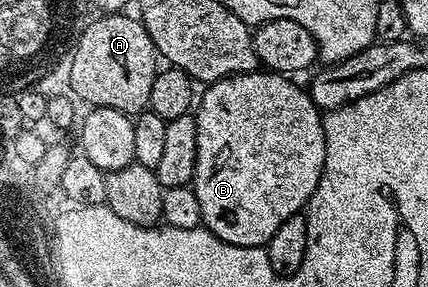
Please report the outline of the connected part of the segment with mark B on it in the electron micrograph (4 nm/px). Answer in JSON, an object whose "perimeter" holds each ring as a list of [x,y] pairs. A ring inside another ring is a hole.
{"perimeter":[[[266,69],[248,71],[242,75],[229,75],[225,79],[217,79],[206,88],[203,96],[198,96],[197,106],[193,111],[193,122],[197,129],[197,165],[193,190],[201,205],[202,226],[221,241],[232,243],[238,247],[263,247],[281,229],[289,217],[300,214],[306,208],[311,194],[317,189],[317,181],[323,172],[325,163],[325,133],[323,132],[323,115],[311,100],[310,94],[303,91],[295,83],[290,83],[288,76],[283,73],[272,73]]]}

